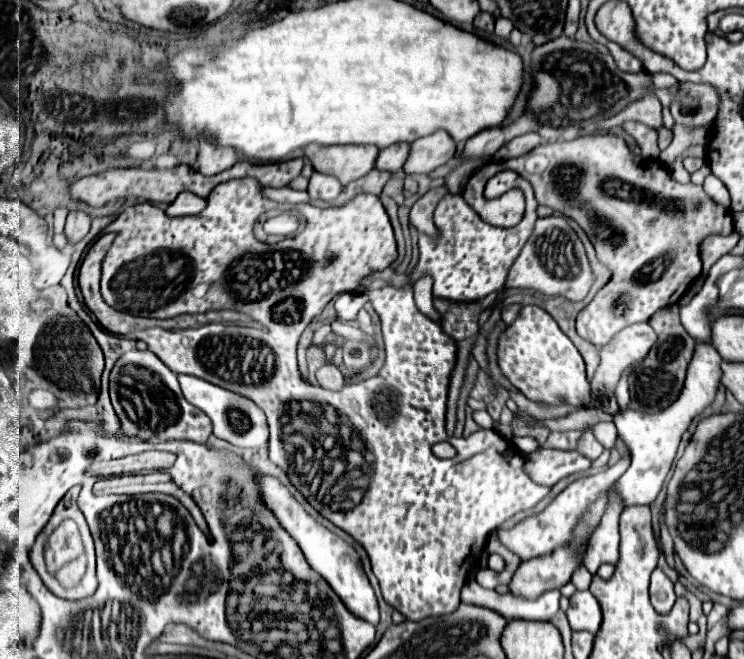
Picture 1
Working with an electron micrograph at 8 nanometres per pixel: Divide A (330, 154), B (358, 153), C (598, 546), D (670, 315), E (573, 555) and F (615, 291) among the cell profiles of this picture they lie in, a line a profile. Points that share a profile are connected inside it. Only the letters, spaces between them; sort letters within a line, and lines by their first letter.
A B
C
D
E
F

